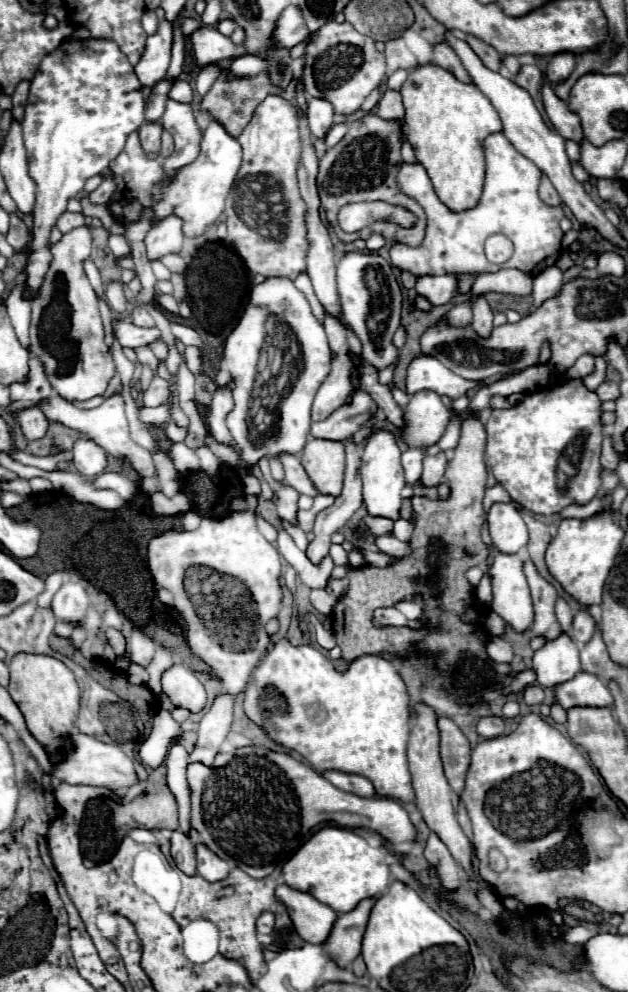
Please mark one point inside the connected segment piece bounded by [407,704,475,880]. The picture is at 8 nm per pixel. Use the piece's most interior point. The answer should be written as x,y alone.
432,793

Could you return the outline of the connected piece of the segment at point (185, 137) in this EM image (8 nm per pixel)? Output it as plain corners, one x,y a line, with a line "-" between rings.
169,100
165,114
161,116
161,126
175,138
175,152
163,160
163,166
173,172
183,164
191,164
191,160
199,156
201,144
201,130
195,122
191,106

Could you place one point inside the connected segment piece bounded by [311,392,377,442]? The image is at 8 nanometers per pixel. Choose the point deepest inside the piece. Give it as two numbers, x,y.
344,422

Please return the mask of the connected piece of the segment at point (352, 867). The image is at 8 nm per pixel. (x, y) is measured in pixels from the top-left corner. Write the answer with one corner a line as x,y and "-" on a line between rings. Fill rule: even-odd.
339,826
321,828
283,866
287,886
311,894
319,902
331,906
337,914
351,912
365,898
379,898
389,886
389,876
383,852
353,830

